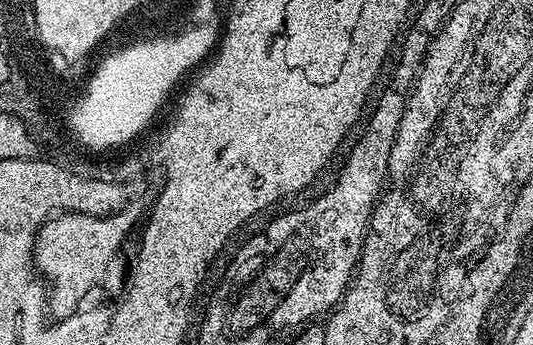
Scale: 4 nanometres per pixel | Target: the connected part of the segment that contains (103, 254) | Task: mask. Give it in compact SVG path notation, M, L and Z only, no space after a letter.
M57 213L52 216L51 219L48 220L47 223L44 223L43 225L40 226L40 232L36 234L36 245L34 248L34 266L39 272L39 274L42 276L45 284L49 288L52 287L54 290L56 290L56 300L53 301L51 300L50 303L50 311L53 316L56 317L67 317L73 312L77 310L76 307L80 303L80 298L83 297L84 294L87 293L87 291L92 291L95 289L96 286L99 285L100 282L103 281L104 278L107 277L108 275L108 270L111 269L112 266L115 265L116 263L116 254L119 253L120 251L120 243L124 243L128 239L128 219L127 219L127 214L124 213L117 213L114 215L90 215L87 213Z

